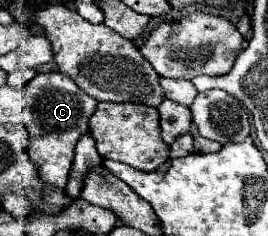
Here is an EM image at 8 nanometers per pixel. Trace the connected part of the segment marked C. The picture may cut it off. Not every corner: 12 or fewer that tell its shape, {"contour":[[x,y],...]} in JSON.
{"contour":[[60,71],[24,87],[28,155],[64,189],[98,101]]}

